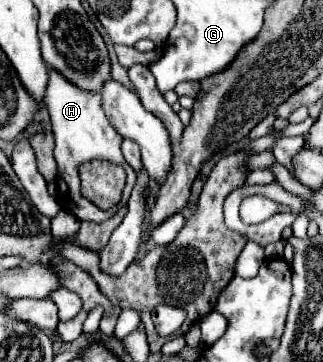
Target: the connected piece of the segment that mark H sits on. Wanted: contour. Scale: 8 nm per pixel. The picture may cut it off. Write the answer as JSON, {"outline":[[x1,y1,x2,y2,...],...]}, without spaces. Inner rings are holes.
{"outline":[[49,70,49,84,43,96,43,104,51,116,53,134,55,134,55,160,59,164,59,176,57,176,57,202,61,208,71,212,79,220,91,220,91,222,105,222,109,220,121,206,127,206,131,188,135,184,135,170,125,162,121,154,121,136,111,128,107,122,103,108,101,108,101,94,87,94,87,90,79,90,79,86,71,86,63,74,55,74,55,70],[87,126,95,126,93,130,87,130],[95,158,111,160,125,168,127,172,127,184,123,190,121,202,111,210,97,208,91,200,83,198,80,192,80,178,78,168,80,165]]}

